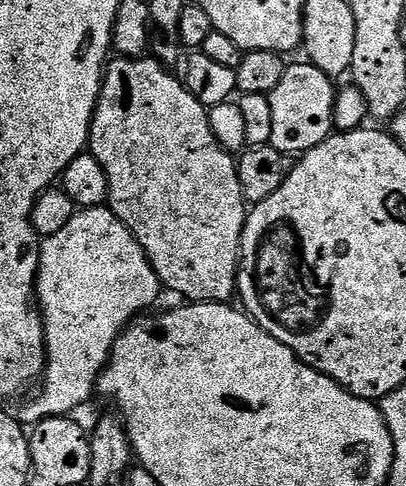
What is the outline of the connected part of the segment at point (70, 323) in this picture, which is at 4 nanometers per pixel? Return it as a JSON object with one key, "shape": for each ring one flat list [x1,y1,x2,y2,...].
{"shape":[[100,206,98,208,85,208,76,211,73,218,69,218,69,222,65,222,65,227,62,230,57,230,57,234,46,237,42,241,39,250,39,268,35,274,35,284,33,287,33,296,37,301,37,312,41,317,43,346,45,349,45,371,41,376,41,385,43,384,43,393,28,406,27,412,32,416,32,421,38,422,47,420,50,416,66,416,70,417,71,412,75,412,83,403,86,402,91,392,96,389,99,375,103,368,106,367,106,362,110,357,111,347,115,344,115,339,122,334,123,329,136,319,140,314,146,313,147,308,161,293,161,285,157,274,151,268,150,262,145,258,145,254,141,250,139,243,133,238,133,234,128,228,120,222,116,216,111,213,110,207]]}

